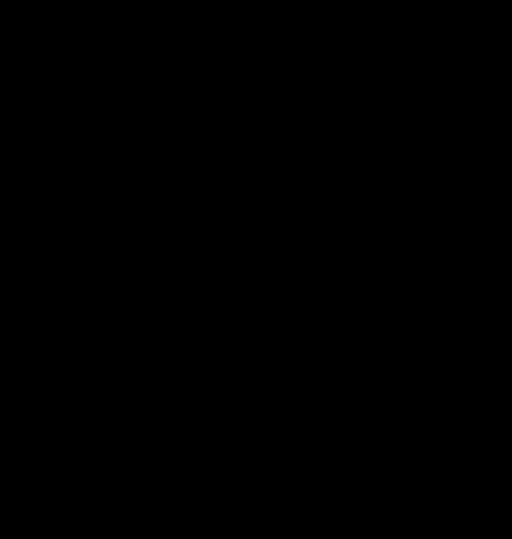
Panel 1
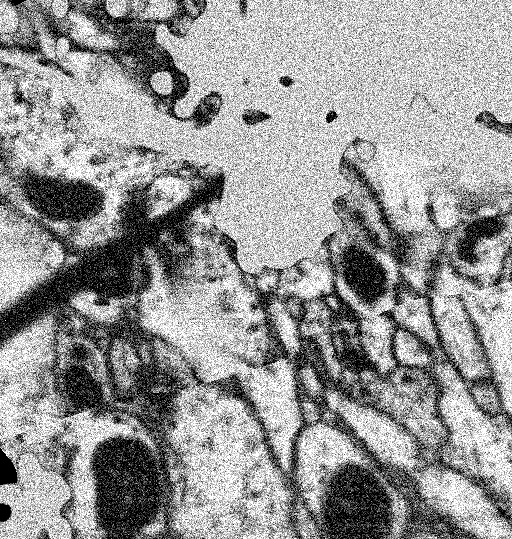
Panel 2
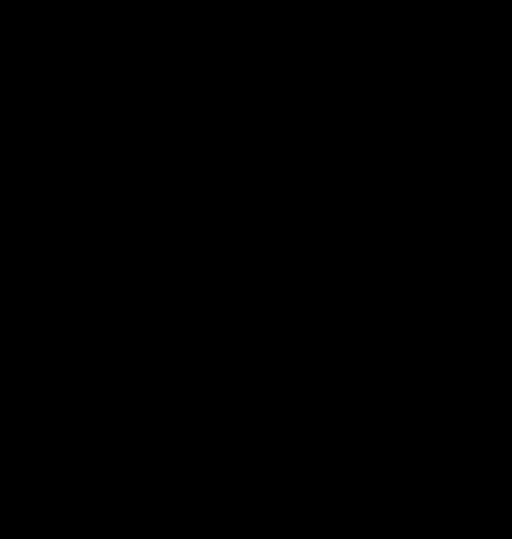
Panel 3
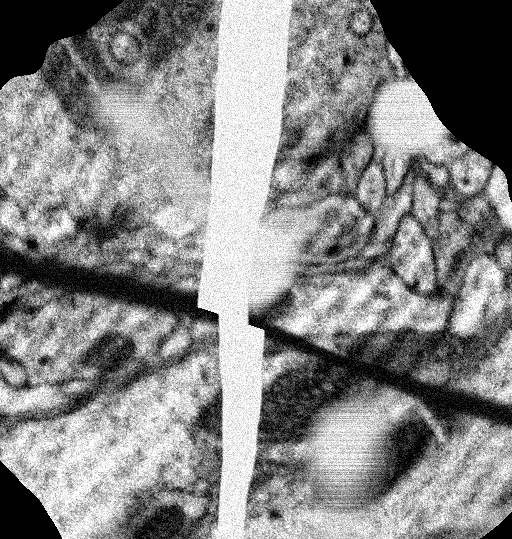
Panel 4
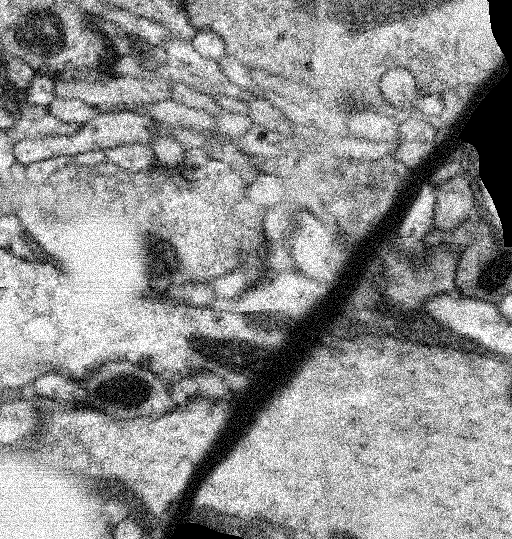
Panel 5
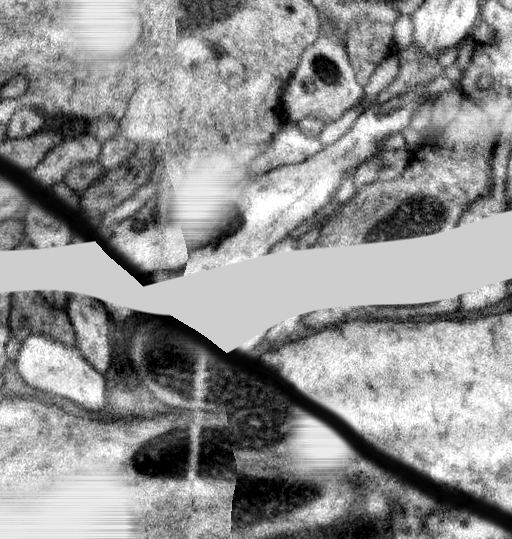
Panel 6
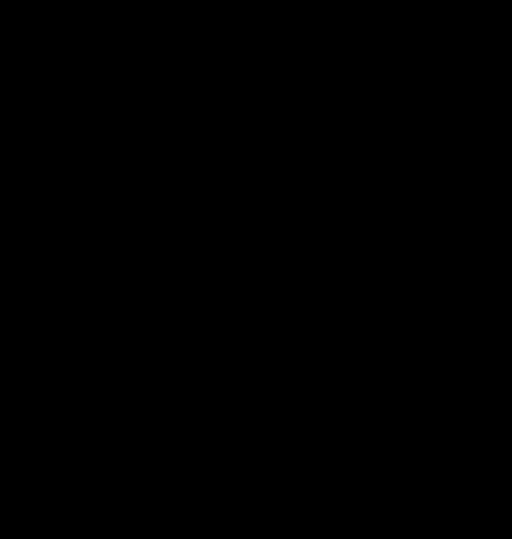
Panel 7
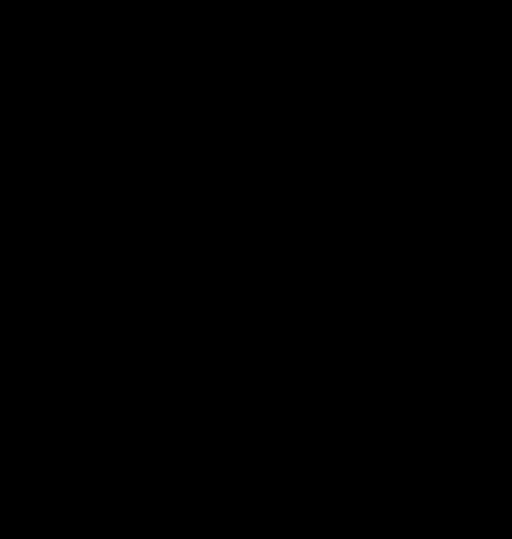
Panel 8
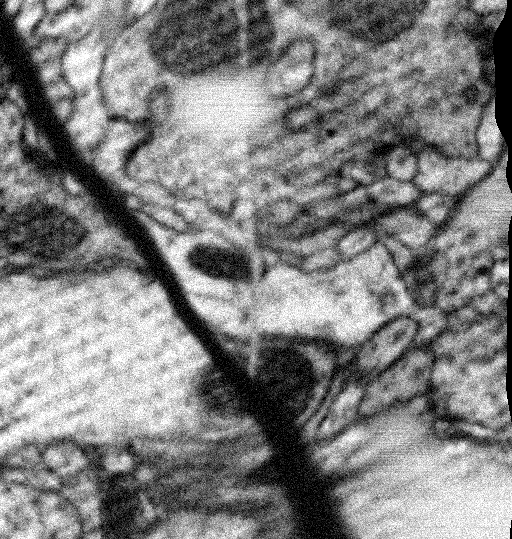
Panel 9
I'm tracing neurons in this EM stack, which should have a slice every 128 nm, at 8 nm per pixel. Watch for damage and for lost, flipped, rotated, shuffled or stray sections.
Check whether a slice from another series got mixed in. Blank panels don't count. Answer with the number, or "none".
2

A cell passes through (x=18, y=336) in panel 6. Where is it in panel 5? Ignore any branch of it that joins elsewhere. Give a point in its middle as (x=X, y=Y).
(x=496, y=266)

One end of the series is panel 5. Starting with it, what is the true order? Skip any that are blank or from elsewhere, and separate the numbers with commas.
5, 4, 6, 9

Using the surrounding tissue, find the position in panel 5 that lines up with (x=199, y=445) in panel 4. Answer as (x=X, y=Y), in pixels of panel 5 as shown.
(x=204, y=369)

